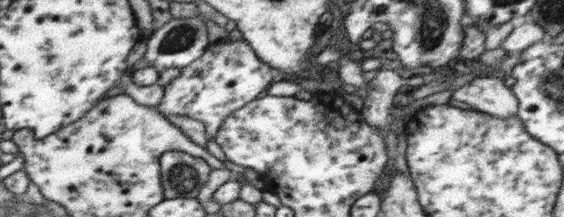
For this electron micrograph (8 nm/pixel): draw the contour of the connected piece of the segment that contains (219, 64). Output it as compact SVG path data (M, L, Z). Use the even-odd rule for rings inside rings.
M243 38L209 45L199 59L181 68L181 71L177 79L163 87L163 98L156 107L161 114L181 114L202 121L208 139L216 138L217 130L230 113L257 100L259 94L272 84L275 74L273 68L261 61Z

